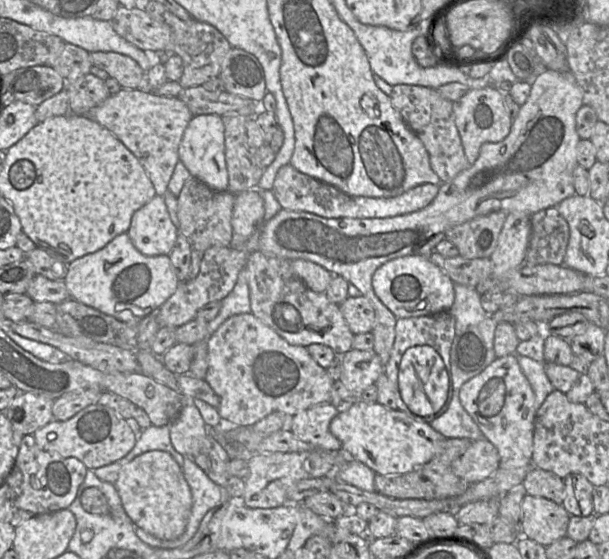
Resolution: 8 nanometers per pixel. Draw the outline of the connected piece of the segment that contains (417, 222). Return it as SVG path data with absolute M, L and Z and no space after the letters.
M548 69L536 78L527 101L520 107L517 117L513 120L508 136L497 143L484 143L476 162L451 181L442 182L438 194L426 207L408 214L385 218L325 218L310 212L281 209L261 225L258 232L247 240L244 248L249 253L259 250L267 255L290 261L305 259L314 262L333 275L342 276L358 288L374 307L376 323L371 331L374 336L373 350L385 367L395 340L397 318L373 290L372 276L377 268L402 256L430 255L434 247L445 239L448 230L475 217L494 211L533 215L541 210L556 207L564 199L575 195L573 171L578 165L577 145L581 140L576 132L576 113L582 105L583 93L573 74L569 70L559 72Z

